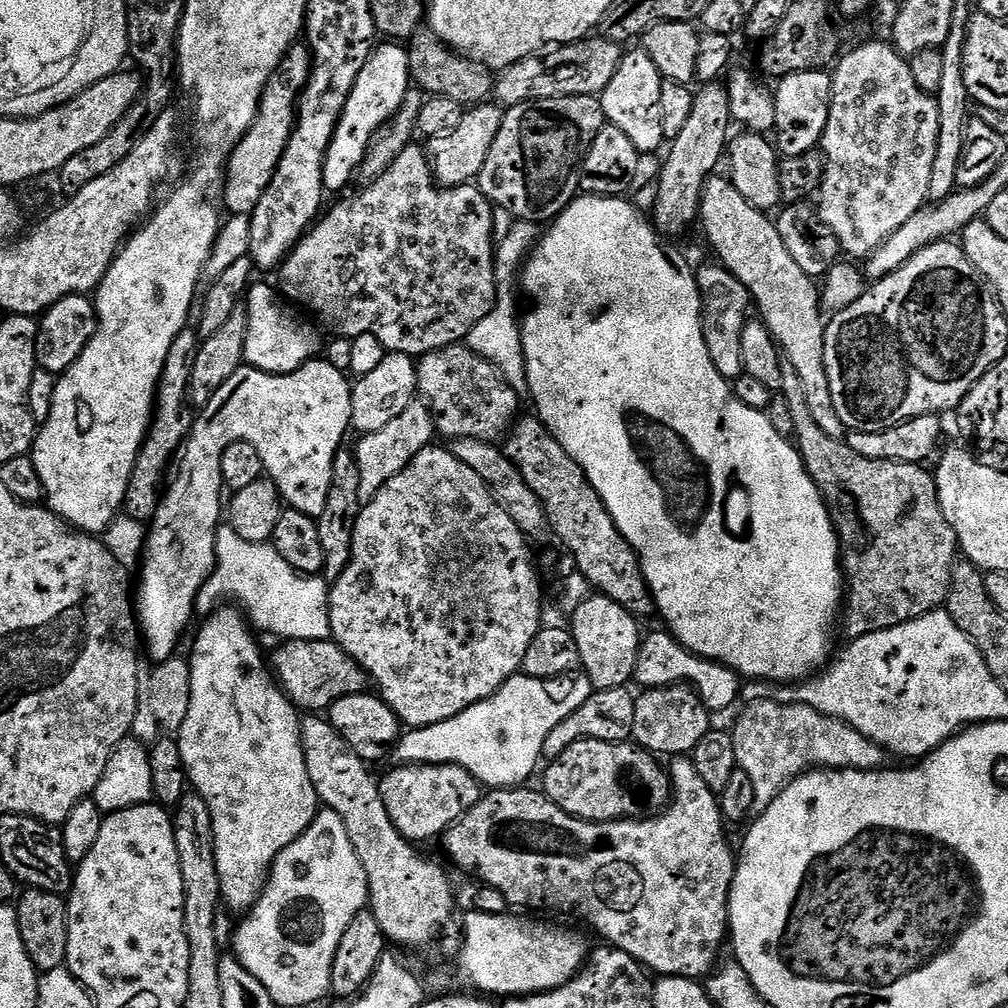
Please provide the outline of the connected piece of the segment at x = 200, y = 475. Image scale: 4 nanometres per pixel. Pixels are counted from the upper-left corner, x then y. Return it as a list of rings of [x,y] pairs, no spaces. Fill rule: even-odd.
[[[313,358],[298,370],[281,376],[273,376],[270,372],[251,366],[241,366],[234,378],[223,384],[214,398],[210,398],[210,402],[199,409],[178,460],[180,473],[173,484],[171,481],[167,485],[144,541],[142,567],[139,569],[140,592],[138,588],[134,596],[134,611],[146,656],[148,652],[152,662],[170,660],[177,655],[176,647],[192,620],[192,612],[197,611],[196,600],[203,593],[204,584],[216,571],[216,532],[222,523],[222,505],[226,500],[222,454],[226,454],[231,444],[253,444],[262,458],[267,479],[276,483],[283,503],[289,509],[319,518],[322,510],[326,510],[334,458],[345,443],[344,435],[351,428],[352,384],[349,377],[339,372],[327,358]]]

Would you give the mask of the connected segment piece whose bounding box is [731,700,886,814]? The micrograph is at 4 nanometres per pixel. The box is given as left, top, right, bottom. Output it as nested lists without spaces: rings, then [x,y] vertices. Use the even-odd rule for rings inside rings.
[[[760,700],[756,704],[747,705],[743,709],[745,712],[736,720],[736,728],[731,729],[734,738],[734,754],[739,771],[750,774],[750,782],[754,782],[754,806],[753,813],[764,812],[782,794],[786,786],[803,776],[806,772],[813,770],[823,770],[826,768],[857,768],[874,772],[886,764],[886,753],[866,734],[858,734],[854,726],[842,722],[838,718],[830,718],[826,714],[818,714],[818,710],[810,710],[810,706],[795,704],[786,706],[773,700]]]

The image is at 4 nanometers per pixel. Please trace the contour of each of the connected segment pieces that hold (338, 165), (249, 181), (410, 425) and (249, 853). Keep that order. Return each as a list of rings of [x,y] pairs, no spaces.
[[[396,42],[381,43],[366,66],[362,66],[362,74],[358,74],[358,82],[354,82],[354,90],[350,90],[350,102],[346,102],[346,110],[342,112],[330,142],[324,163],[324,186],[329,193],[342,191],[351,182],[352,176],[354,180],[354,173],[364,163],[364,155],[368,153],[376,133],[392,119],[409,91],[407,47]]]
[[[293,46],[284,56],[284,61],[270,78],[260,99],[260,109],[250,130],[238,142],[228,158],[228,167],[222,183],[223,207],[234,216],[248,216],[262,202],[262,194],[274,178],[282,156],[296,129],[296,111],[300,106],[300,95],[312,73],[312,54],[307,47]]]
[[[414,402],[406,406],[406,410],[402,410],[402,414],[394,418],[394,422],[382,426],[382,430],[363,433],[359,437],[360,441],[354,444],[358,474],[362,478],[361,505],[369,504],[378,494],[378,490],[382,490],[382,486],[386,486],[390,478],[402,474],[402,470],[410,466],[412,459],[422,450],[429,448],[435,441],[432,439],[437,439],[437,436],[436,419],[432,417],[431,407],[424,402]]]
[[[221,606],[217,608],[215,612],[211,613],[211,615],[207,617],[207,620],[208,622],[201,628],[200,633],[198,633],[196,636],[196,645],[194,645],[192,648],[192,656],[190,655],[190,663],[192,666],[192,677],[190,678],[190,690],[192,691],[192,693],[190,694],[190,714],[186,714],[186,722],[182,722],[182,726],[180,727],[178,733],[178,743],[180,745],[182,762],[185,766],[187,783],[191,785],[191,787],[194,789],[195,795],[202,797],[206,802],[206,806],[210,806],[210,818],[212,819],[212,829],[214,830],[214,858],[218,862],[220,895],[222,897],[223,903],[227,905],[227,907],[229,904],[229,906],[232,907],[234,911],[240,912],[239,914],[244,914],[255,906],[260,895],[264,893],[264,885],[267,884],[270,879],[272,863],[276,861],[276,859],[278,858],[278,854],[282,850],[286,850],[286,846],[290,846],[290,842],[294,842],[297,838],[299,838],[299,836],[303,834],[305,830],[309,828],[309,826],[311,826],[316,819],[318,819],[318,812],[316,812],[316,808],[319,809],[321,807],[321,802],[319,798],[316,797],[316,791],[314,790],[314,786],[310,782],[310,774],[306,770],[306,758],[304,757],[304,751],[302,750],[302,738],[300,737],[300,721],[302,719],[301,713],[298,711],[296,705],[293,704],[292,701],[289,700],[288,697],[280,691],[276,682],[275,675],[273,675],[273,673],[270,671],[269,661],[266,659],[266,656],[263,656],[263,654],[260,653],[259,642],[256,641],[254,637],[252,637],[253,629],[250,627],[245,613],[236,606]]]

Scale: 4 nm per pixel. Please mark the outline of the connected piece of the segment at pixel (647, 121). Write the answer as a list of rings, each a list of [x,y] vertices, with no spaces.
[[[628,50],[620,59],[614,78],[610,78],[610,86],[606,86],[606,90],[598,97],[605,121],[618,126],[618,130],[622,130],[622,134],[626,134],[626,138],[630,138],[630,142],[634,142],[634,146],[642,154],[656,152],[660,147],[661,151],[666,144],[662,134],[663,81],[664,77],[660,75],[658,66],[654,66],[650,54],[643,50]]]

